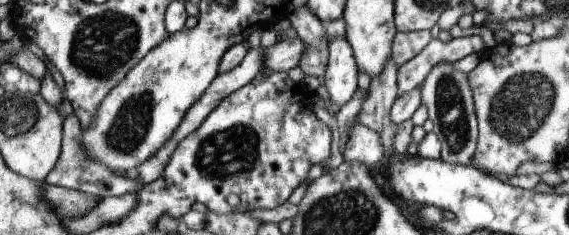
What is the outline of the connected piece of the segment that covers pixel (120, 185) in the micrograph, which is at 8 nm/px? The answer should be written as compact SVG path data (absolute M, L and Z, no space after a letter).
M73 113L72 116L63 121L61 149L55 165L48 171L44 182L47 185L56 185L86 193L98 200L106 197L122 196L126 193L136 193L142 185L139 185L135 180L118 175L118 172L111 171L104 163L89 157L89 152L81 141L81 130L79 122Z

